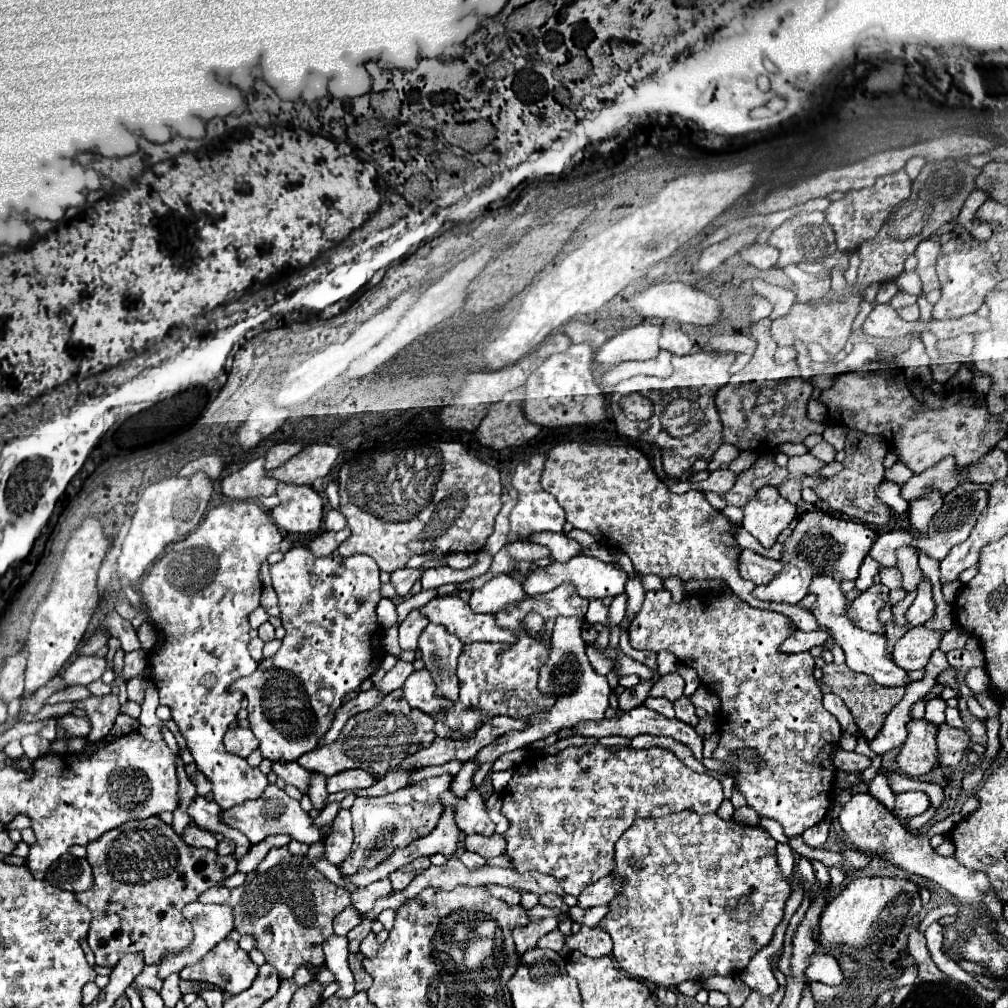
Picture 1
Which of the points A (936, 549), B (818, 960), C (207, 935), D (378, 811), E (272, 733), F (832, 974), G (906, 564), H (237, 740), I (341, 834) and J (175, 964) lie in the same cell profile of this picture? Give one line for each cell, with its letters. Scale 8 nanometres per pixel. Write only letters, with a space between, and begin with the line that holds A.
A
B F
C J
D
E
G
H
I

